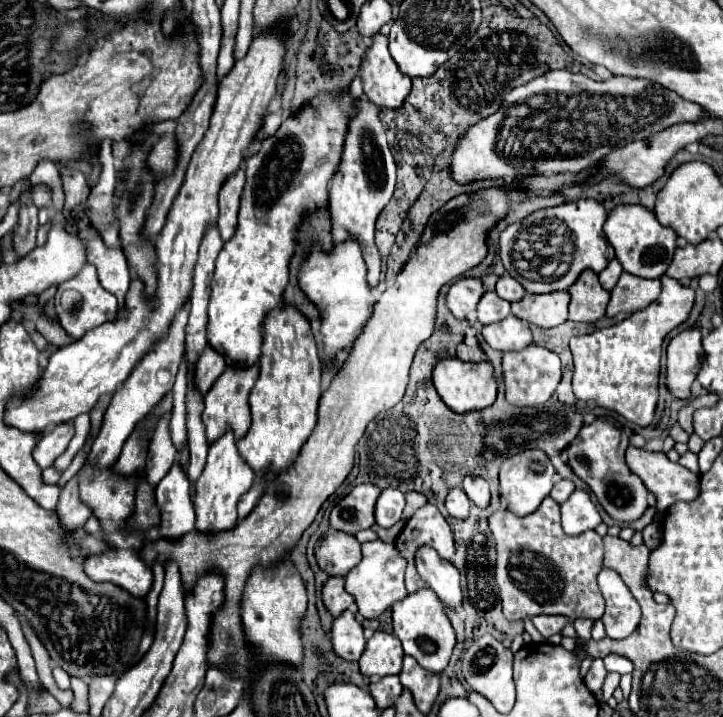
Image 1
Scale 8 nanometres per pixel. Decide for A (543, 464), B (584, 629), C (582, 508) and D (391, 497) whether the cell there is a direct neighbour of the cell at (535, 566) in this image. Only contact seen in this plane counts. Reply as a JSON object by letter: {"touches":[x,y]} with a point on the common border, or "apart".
{"A":{"touches":[529,513]},"B":{"touches":[585,617]},"C":{"touches":[564,530]},"D":"apart"}

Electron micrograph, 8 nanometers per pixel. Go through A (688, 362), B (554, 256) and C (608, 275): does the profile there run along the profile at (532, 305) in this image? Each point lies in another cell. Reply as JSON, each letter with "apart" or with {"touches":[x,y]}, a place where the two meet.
{"A":"apart","B":{"touches":[547,292]},"C":"apart"}

